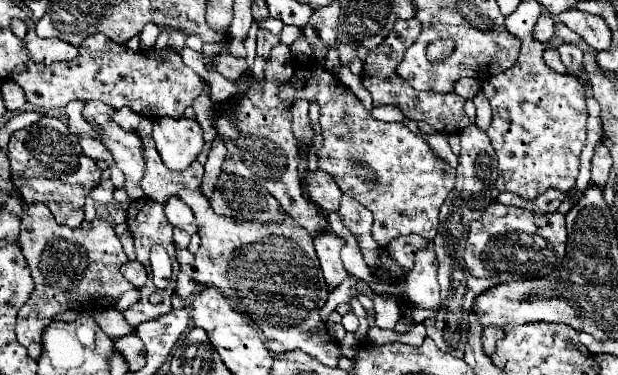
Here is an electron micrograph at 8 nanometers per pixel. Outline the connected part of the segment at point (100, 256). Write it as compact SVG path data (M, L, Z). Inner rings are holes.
M26 205L26 215L20 229L20 247L32 271L36 285L34 289L46 291L46 305L30 307L30 297L28 303L18 311L16 337L18 343L28 349L32 359L40 357L40 337L56 313L62 313L64 309L92 313L104 307L112 307L124 291L134 289L134 285L126 281L118 271L120 265L128 261L128 257L122 251L112 225L104 219L84 221L82 225L70 229L66 225L58 225L44 205Z

